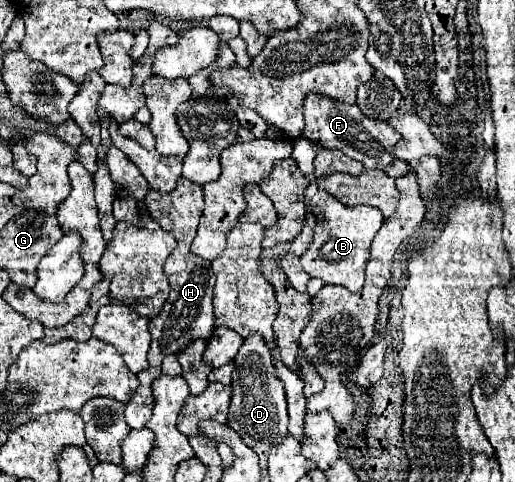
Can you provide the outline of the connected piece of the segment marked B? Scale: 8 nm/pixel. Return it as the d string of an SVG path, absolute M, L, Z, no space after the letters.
M316 178L310 180L304 194L306 208L316 216L316 228L310 248L300 256L302 268L326 284L346 286L350 292L360 292L364 286L364 266L370 258L370 242L380 230L384 216L374 206L344 206L326 190L320 190Z

